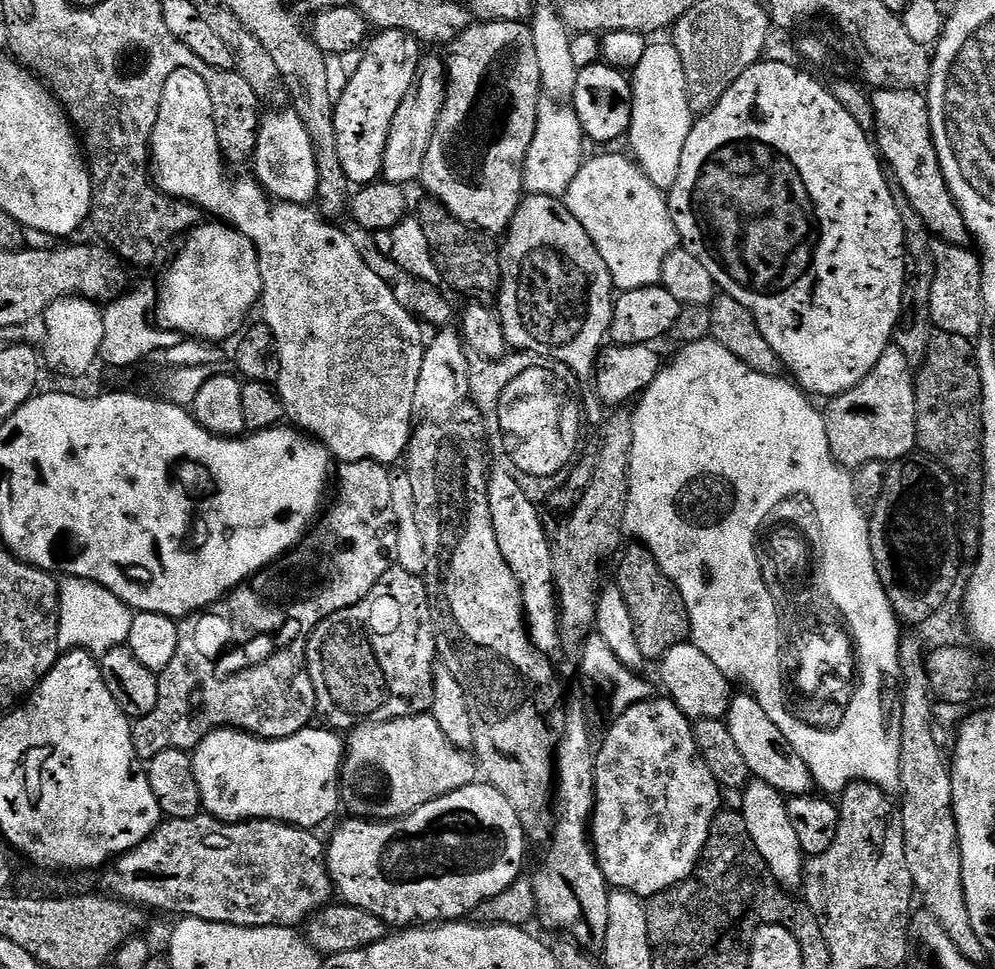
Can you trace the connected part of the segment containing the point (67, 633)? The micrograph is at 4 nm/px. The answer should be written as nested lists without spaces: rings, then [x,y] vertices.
[[[75,578],[65,579],[58,589],[56,633],[61,649],[103,654],[109,652],[111,648],[127,645],[134,612],[110,589],[100,587],[95,580]]]

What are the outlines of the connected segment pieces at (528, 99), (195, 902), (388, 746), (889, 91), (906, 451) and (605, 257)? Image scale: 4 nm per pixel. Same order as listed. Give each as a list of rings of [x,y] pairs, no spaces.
[[[490,20],[487,22],[473,22],[468,29],[460,35],[455,45],[456,52],[446,56],[446,91],[444,105],[442,105],[438,120],[432,130],[430,146],[426,150],[425,161],[420,171],[419,183],[423,185],[429,197],[436,199],[440,204],[450,210],[452,216],[458,218],[468,227],[482,231],[487,235],[503,235],[514,218],[521,200],[526,195],[524,187],[524,159],[530,150],[530,142],[534,142],[534,130],[538,122],[538,110],[542,103],[542,89],[538,68],[537,51],[534,50],[534,40],[531,38],[531,30],[527,23],[518,20]]]
[[[201,814],[194,818],[185,820],[165,819],[160,827],[152,835],[147,836],[134,850],[117,856],[99,873],[100,884],[107,895],[118,899],[127,900],[130,904],[141,906],[146,910],[157,908],[160,912],[173,912],[176,918],[191,918],[194,920],[205,920],[215,924],[229,924],[239,928],[296,928],[303,925],[309,916],[328,907],[334,896],[334,885],[332,875],[328,873],[328,862],[326,859],[326,844],[322,839],[316,837],[315,831],[307,828],[295,828],[292,824],[281,824],[279,820],[238,820],[225,822],[215,820],[213,816]]]
[[[431,714],[384,720],[381,724],[365,722],[347,733],[344,765],[340,767],[340,803],[349,817],[362,820],[397,820],[409,816],[426,802],[434,802],[454,790],[477,783],[478,765],[471,751],[455,748],[442,734]]]
[[[881,88],[870,97],[876,119],[874,144],[883,163],[897,175],[906,197],[939,243],[952,244],[955,248],[969,247],[972,236],[942,174],[936,143],[932,140],[927,95],[914,89]]]
[[[890,346],[878,358],[874,370],[850,390],[827,401],[822,415],[830,454],[845,470],[855,470],[866,463],[903,460],[917,451],[916,382],[906,354]]]
[[[600,154],[581,164],[578,174],[567,188],[564,201],[567,208],[594,242],[602,260],[610,270],[613,287],[619,291],[653,287],[660,281],[662,264],[679,247],[677,227],[669,213],[665,193],[653,186],[639,165],[626,154]]]

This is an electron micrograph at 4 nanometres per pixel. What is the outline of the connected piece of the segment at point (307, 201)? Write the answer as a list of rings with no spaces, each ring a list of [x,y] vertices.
[[[291,110],[285,112],[265,111],[259,120],[257,130],[256,172],[254,178],[271,199],[286,204],[311,205],[316,200],[318,190],[318,168],[314,158],[314,148],[302,118]]]

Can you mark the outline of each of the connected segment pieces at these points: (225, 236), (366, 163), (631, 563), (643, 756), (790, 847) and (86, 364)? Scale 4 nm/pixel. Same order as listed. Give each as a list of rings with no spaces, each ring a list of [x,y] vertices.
[[[223,222],[208,223],[212,224],[201,223],[187,233],[186,239],[179,245],[180,253],[165,270],[164,277],[160,280],[160,288],[158,284],[158,295],[154,300],[154,320],[159,327],[166,331],[179,332],[184,338],[197,336],[200,340],[228,342],[251,317],[248,315],[251,314],[252,307],[257,307],[260,295],[264,292],[262,274],[256,248],[250,242],[250,238],[246,238],[238,230],[229,228]]]
[[[380,30],[375,35],[367,41],[363,49],[364,57],[361,58],[356,73],[349,78],[340,100],[338,96],[335,101],[332,114],[338,158],[342,162],[348,183],[352,186],[367,186],[381,179],[390,122],[394,114],[398,114],[398,106],[402,98],[406,98],[406,90],[410,90],[416,80],[422,55],[421,41],[410,34],[398,30]]]
[[[639,542],[628,546],[619,553],[620,565],[616,568],[614,584],[620,589],[630,610],[638,649],[645,661],[659,662],[667,652],[674,650],[674,646],[685,643],[691,637],[690,614],[686,610],[686,602],[682,602],[682,594],[660,569],[654,554],[650,554],[650,550]]]
[[[673,700],[638,701],[613,720],[604,736],[604,745],[599,745],[596,753],[596,805],[590,839],[609,886],[651,898],[692,875],[708,824],[722,811],[722,789],[714,774],[710,774],[710,766],[700,757],[698,742],[694,742],[693,721]]]
[[[753,779],[743,789],[745,806],[742,813],[750,838],[755,848],[762,854],[767,867],[776,872],[776,876],[788,884],[804,883],[804,866],[806,855],[800,848],[797,833],[787,813],[788,801],[784,793],[774,790],[765,780]]]
[[[62,296],[60,299],[55,300],[53,304],[51,304],[48,309],[44,312],[42,317],[42,323],[44,323],[44,352],[42,348],[42,356],[48,359],[48,364],[53,368],[56,372],[61,372],[64,376],[76,376],[79,372],[88,372],[92,368],[92,363],[96,364],[98,357],[100,355],[100,346],[102,344],[102,336],[103,336],[103,316],[104,313],[102,311],[101,305],[97,303],[95,300],[85,300],[82,296]]]

